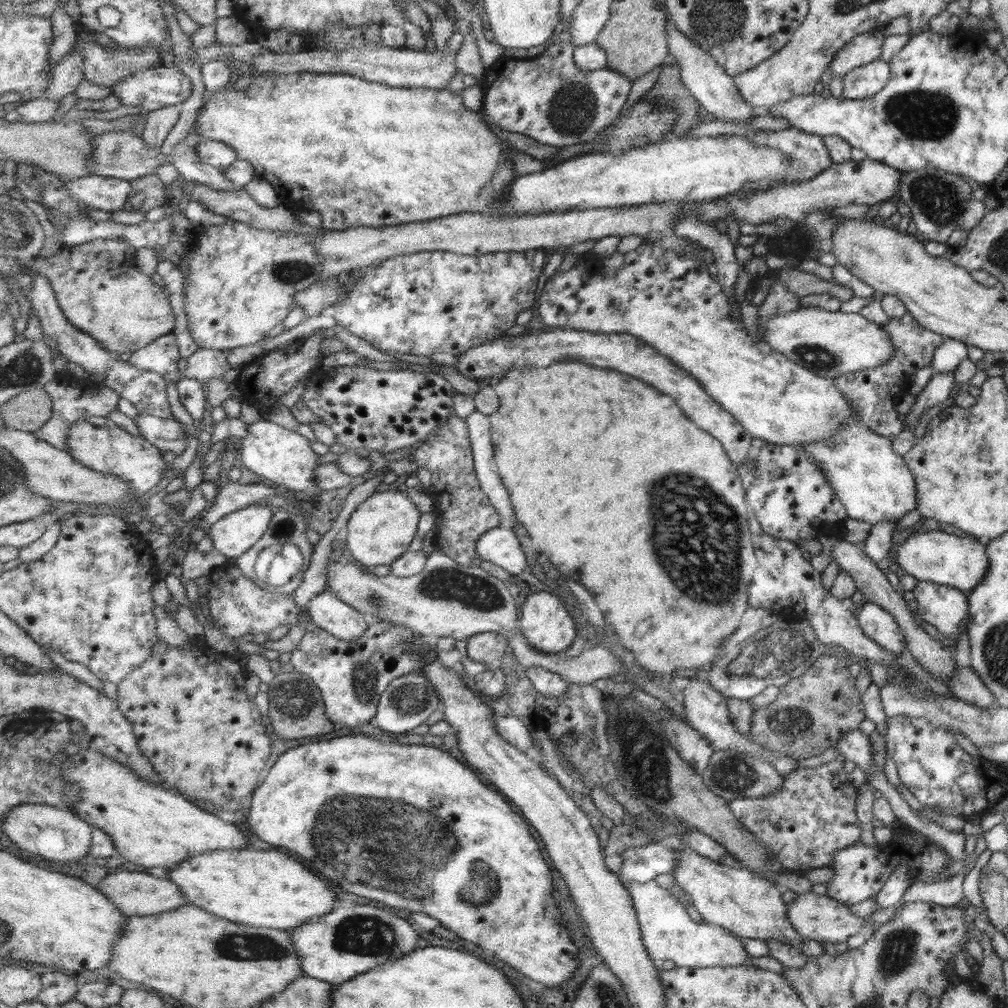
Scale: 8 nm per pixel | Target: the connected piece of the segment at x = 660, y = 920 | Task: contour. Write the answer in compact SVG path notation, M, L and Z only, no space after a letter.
M656 879L630 882L628 890L634 899L643 942L657 967L662 967L665 960L672 960L676 967L686 968L751 965L750 954L744 950L743 938L714 924L695 922L678 897L663 888Z

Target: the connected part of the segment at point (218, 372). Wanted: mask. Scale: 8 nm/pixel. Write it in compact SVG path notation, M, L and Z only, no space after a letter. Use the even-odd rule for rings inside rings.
M198 348L187 358L185 377L205 384L210 378L222 378L228 370L231 370L231 367L223 351Z

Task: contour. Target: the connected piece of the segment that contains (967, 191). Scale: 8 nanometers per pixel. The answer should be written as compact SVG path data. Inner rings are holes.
M934 166L900 171L900 175L900 186L894 199L909 207L911 227L921 232L926 241L944 243L955 229L969 232L987 212L982 200L971 197L971 191L979 184L970 178Z

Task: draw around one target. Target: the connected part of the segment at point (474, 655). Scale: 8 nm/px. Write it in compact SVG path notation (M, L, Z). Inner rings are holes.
M480 633L467 638L467 655L475 663L492 664L499 660L509 647L508 638L497 633Z

